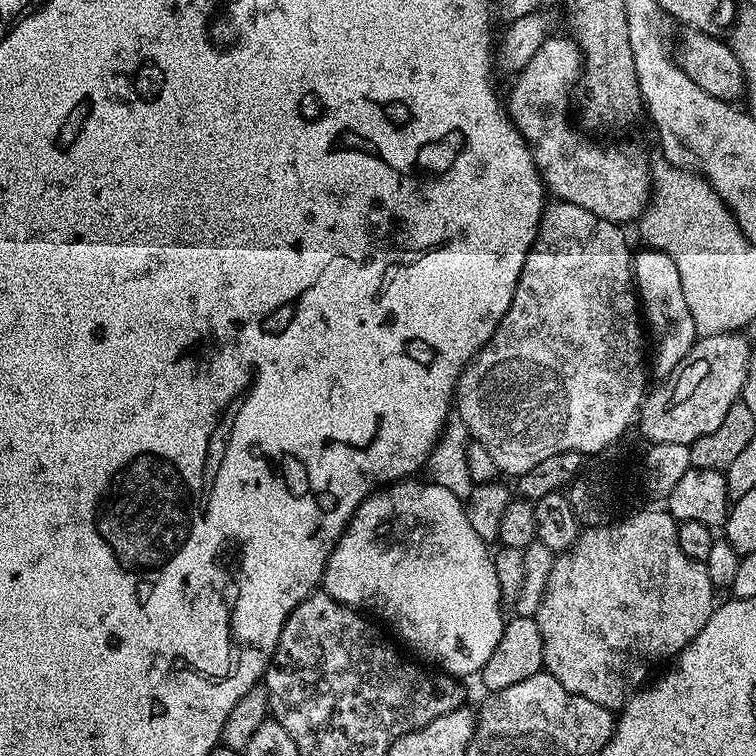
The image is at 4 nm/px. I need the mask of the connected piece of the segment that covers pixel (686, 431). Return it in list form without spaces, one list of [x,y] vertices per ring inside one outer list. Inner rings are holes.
[[[723,332],[717,336],[700,336],[696,344],[678,362],[670,375],[649,391],[640,405],[638,428],[649,445],[662,442],[693,444],[702,434],[711,434],[726,418],[730,406],[741,399],[746,382],[750,354],[754,351],[747,335]]]

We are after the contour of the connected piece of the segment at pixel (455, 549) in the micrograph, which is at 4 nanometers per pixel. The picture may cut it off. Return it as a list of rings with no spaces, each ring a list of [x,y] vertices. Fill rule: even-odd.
[[[420,478],[397,480],[360,503],[352,521],[332,545],[322,588],[346,606],[377,612],[414,651],[444,664],[447,675],[475,677],[494,654],[506,623],[500,609],[498,574],[494,574],[494,562],[484,540],[470,526],[465,501],[442,486],[416,479]]]

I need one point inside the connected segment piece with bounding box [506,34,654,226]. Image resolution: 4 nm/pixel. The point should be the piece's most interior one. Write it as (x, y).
(614, 183)

